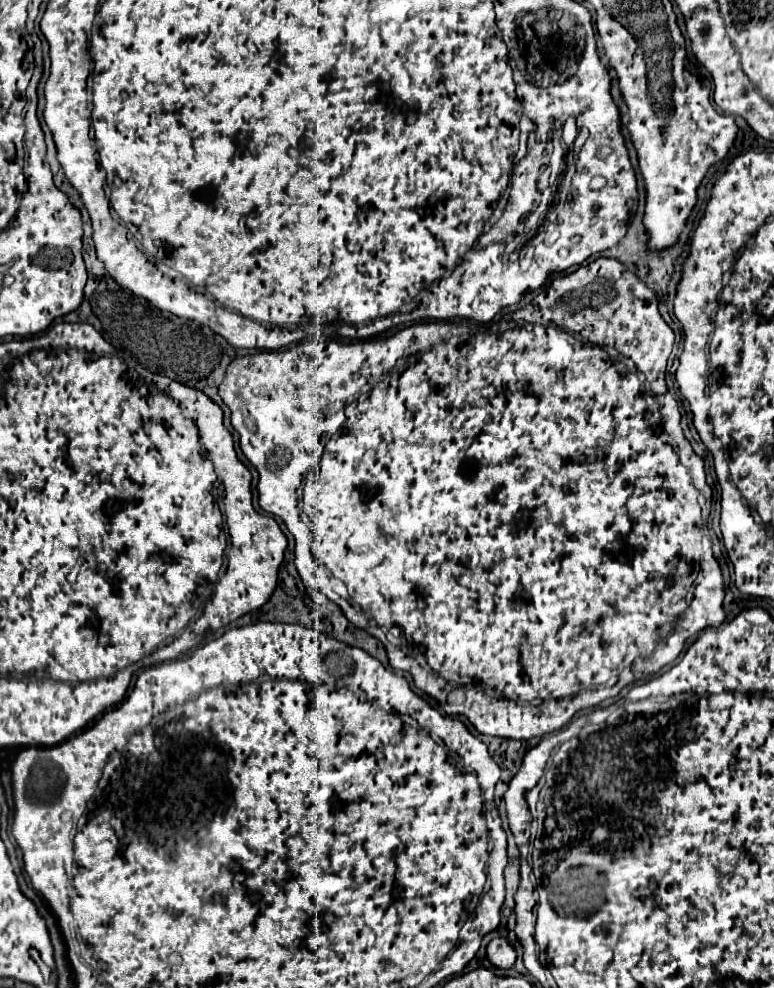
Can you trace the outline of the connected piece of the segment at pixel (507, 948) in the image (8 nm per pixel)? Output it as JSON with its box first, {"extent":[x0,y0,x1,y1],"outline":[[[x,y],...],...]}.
{"extent":[486,938,516,970],"outline":[[[494,938],[488,948],[486,948],[486,956],[492,962],[494,968],[502,968],[508,970],[514,966],[516,960],[516,950],[512,948],[512,944],[508,944],[504,938]]]}

